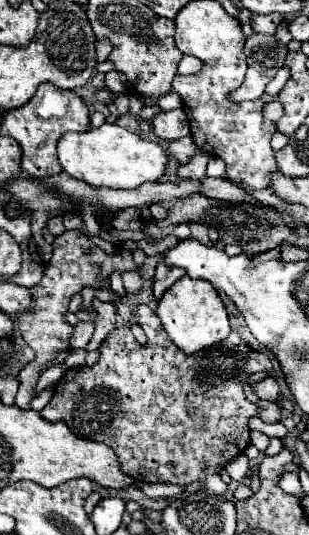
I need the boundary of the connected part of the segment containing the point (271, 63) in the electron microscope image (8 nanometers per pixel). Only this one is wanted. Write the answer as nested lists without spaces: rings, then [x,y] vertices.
[[[253,33],[245,41],[247,51],[247,75],[243,85],[231,93],[233,101],[259,99],[265,93],[265,85],[277,75],[279,67],[285,63],[287,45],[277,43],[275,35]]]

